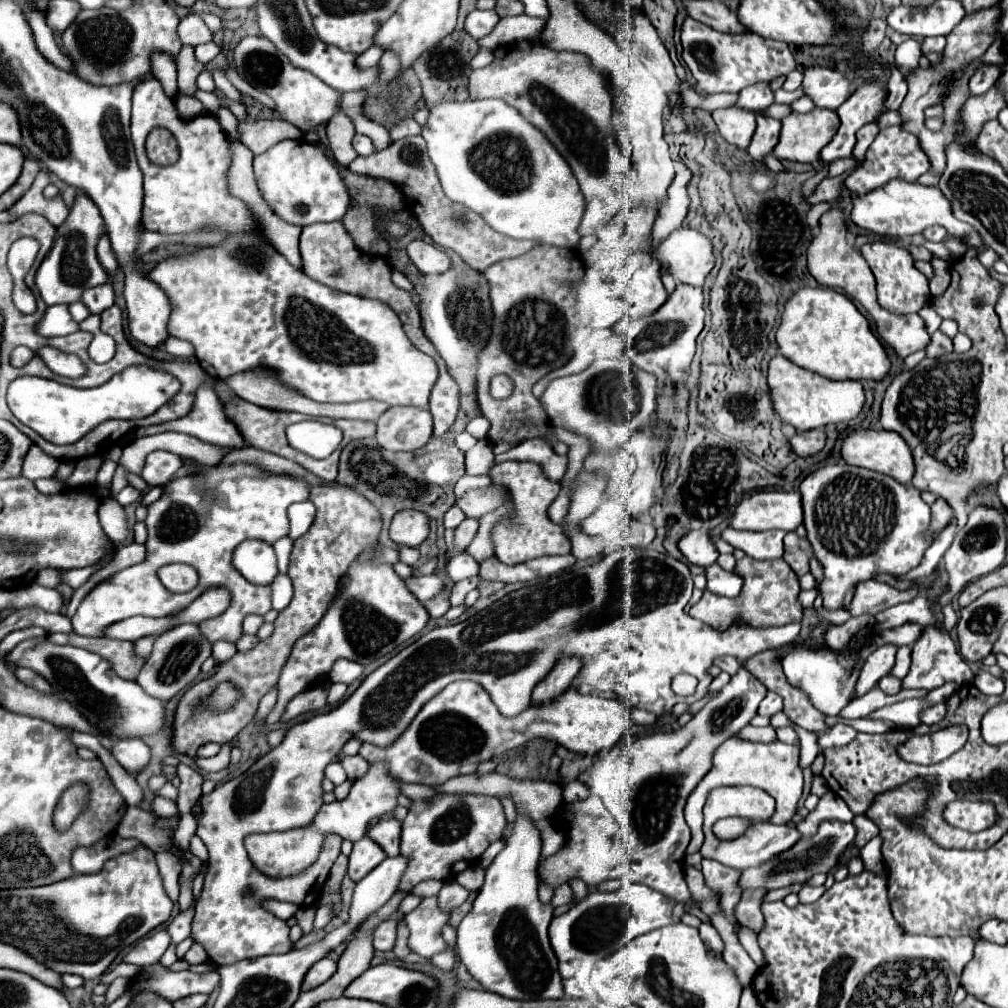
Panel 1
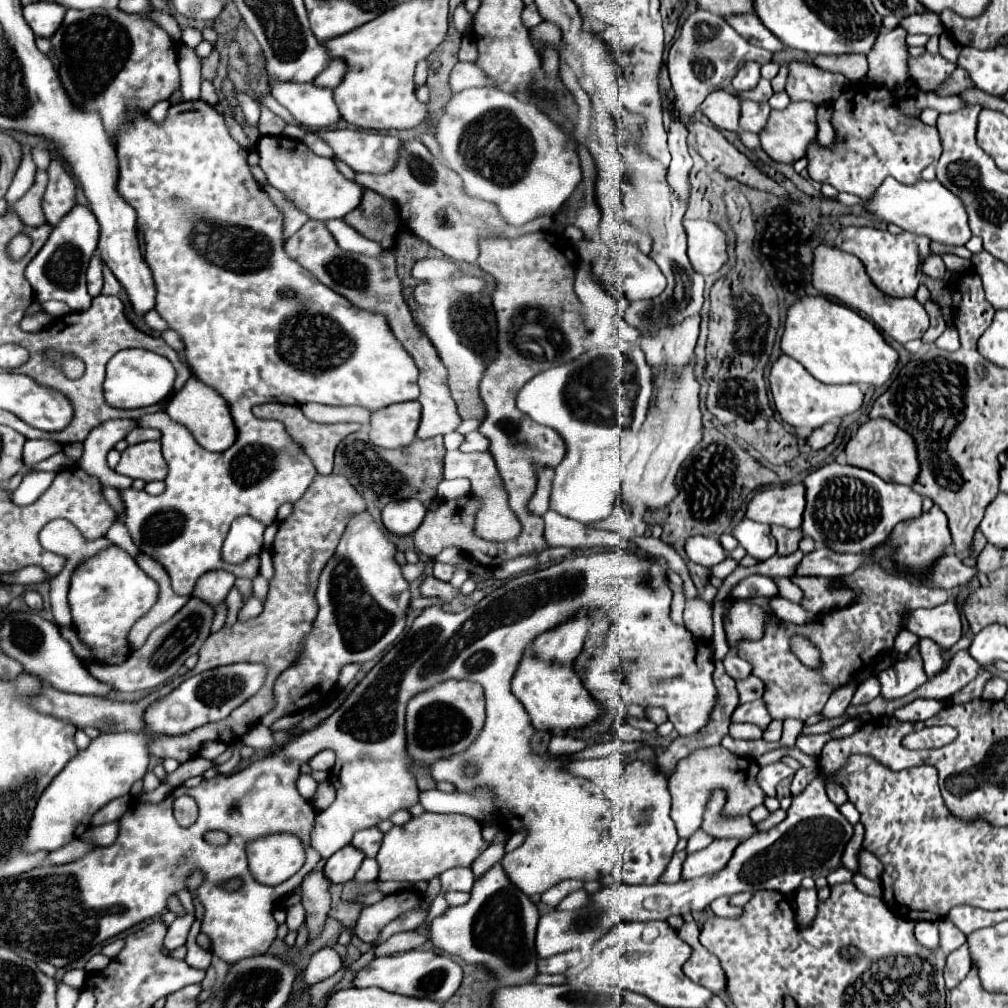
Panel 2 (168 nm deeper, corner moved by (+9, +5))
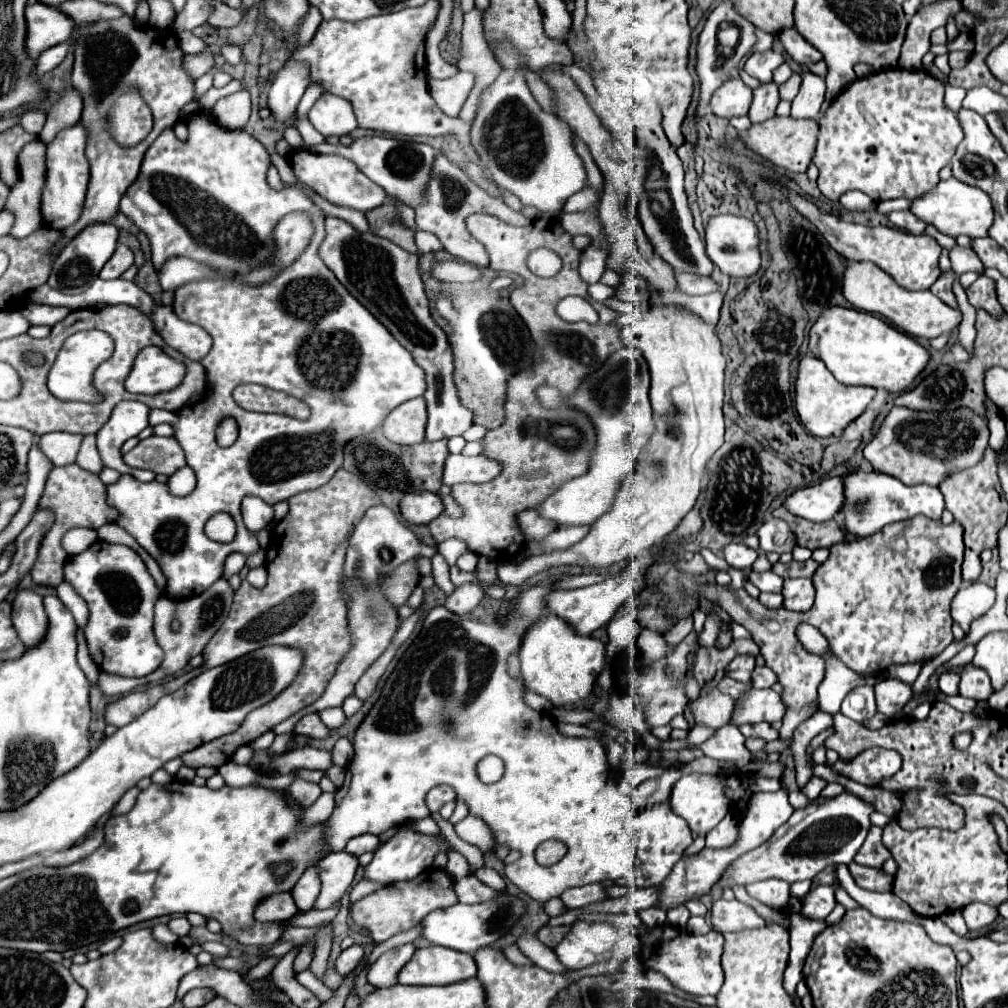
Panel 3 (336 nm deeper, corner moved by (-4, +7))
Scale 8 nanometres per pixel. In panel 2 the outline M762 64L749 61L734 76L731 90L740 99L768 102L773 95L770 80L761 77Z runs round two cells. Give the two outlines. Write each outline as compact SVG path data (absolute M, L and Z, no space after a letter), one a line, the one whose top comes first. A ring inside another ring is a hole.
M749 61L742 66L737 74L734 76L731 90L746 91L751 90L757 86L759 79L761 79L762 64L759 62Z
M759 79L759 82L755 88L746 91L733 91L735 95L740 99L749 99L755 102L768 102L769 98L773 95L773 90L770 84L770 80Z

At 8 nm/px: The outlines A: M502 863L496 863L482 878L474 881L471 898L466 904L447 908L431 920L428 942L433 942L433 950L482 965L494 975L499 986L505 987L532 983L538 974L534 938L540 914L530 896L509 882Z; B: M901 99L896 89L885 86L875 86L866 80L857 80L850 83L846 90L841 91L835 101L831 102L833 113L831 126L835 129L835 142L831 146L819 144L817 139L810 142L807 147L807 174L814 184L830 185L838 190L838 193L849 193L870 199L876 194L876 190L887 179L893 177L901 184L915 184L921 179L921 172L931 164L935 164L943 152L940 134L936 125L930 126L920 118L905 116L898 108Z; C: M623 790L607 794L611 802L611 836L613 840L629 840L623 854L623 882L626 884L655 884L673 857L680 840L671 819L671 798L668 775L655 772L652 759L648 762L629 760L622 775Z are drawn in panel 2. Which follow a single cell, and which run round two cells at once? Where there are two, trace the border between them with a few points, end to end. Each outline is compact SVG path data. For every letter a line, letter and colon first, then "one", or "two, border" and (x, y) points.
A: one
B: one
C: one

